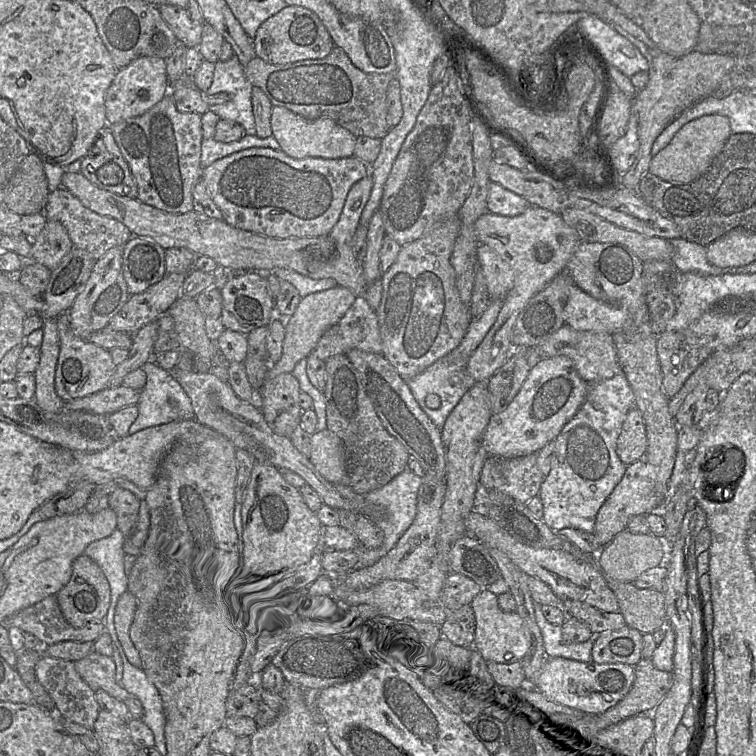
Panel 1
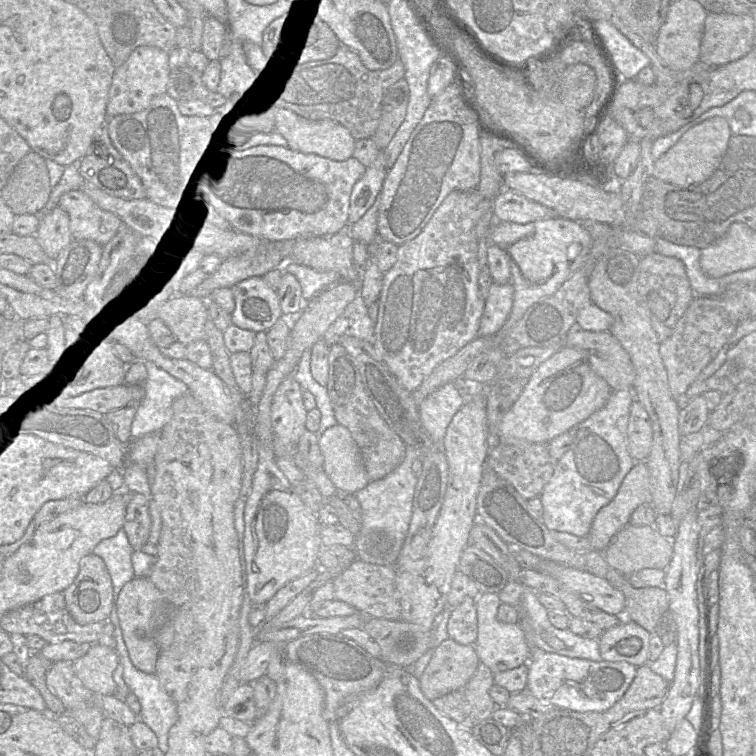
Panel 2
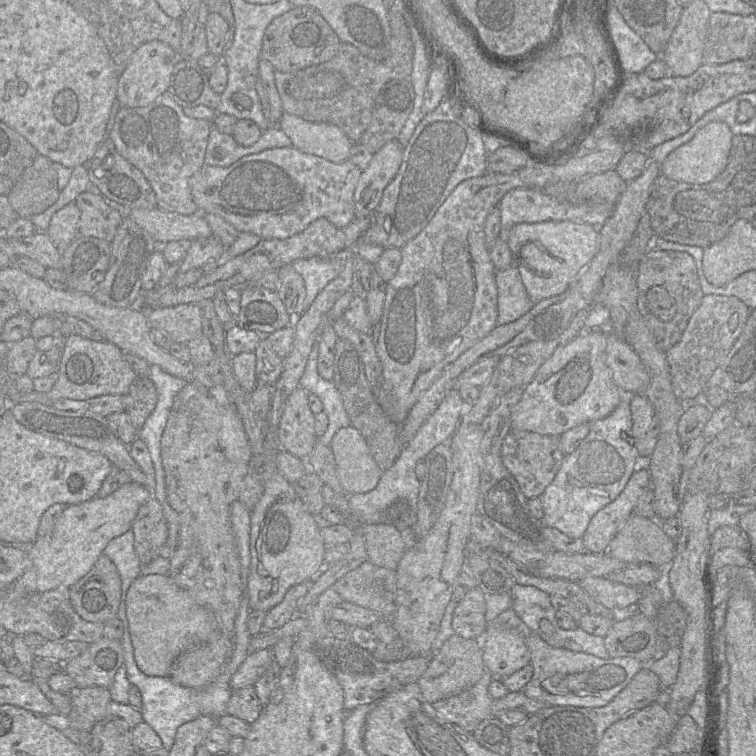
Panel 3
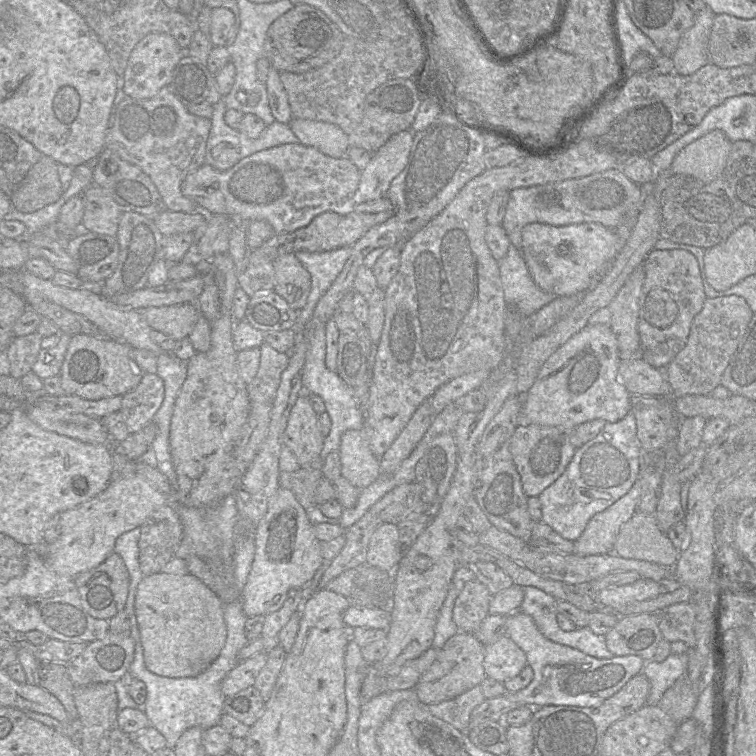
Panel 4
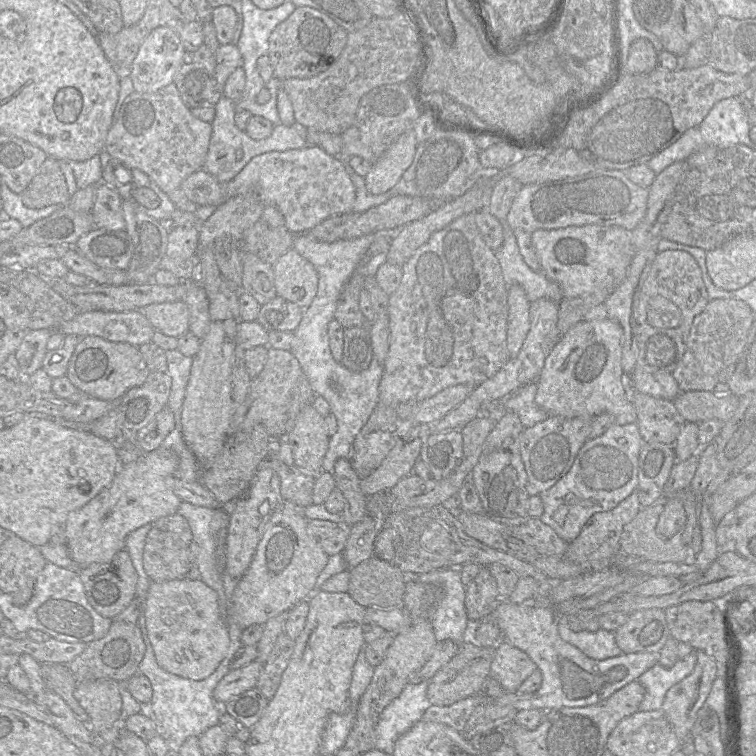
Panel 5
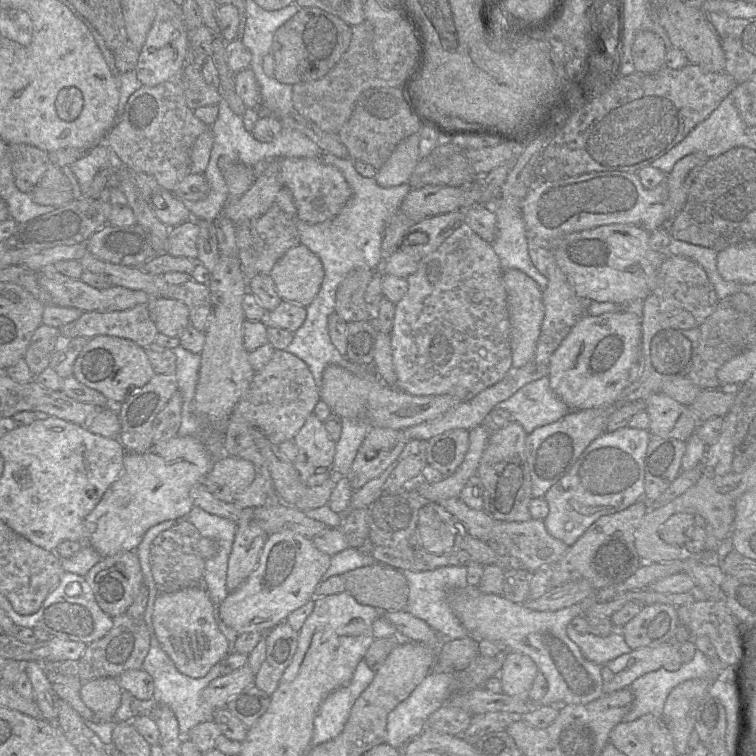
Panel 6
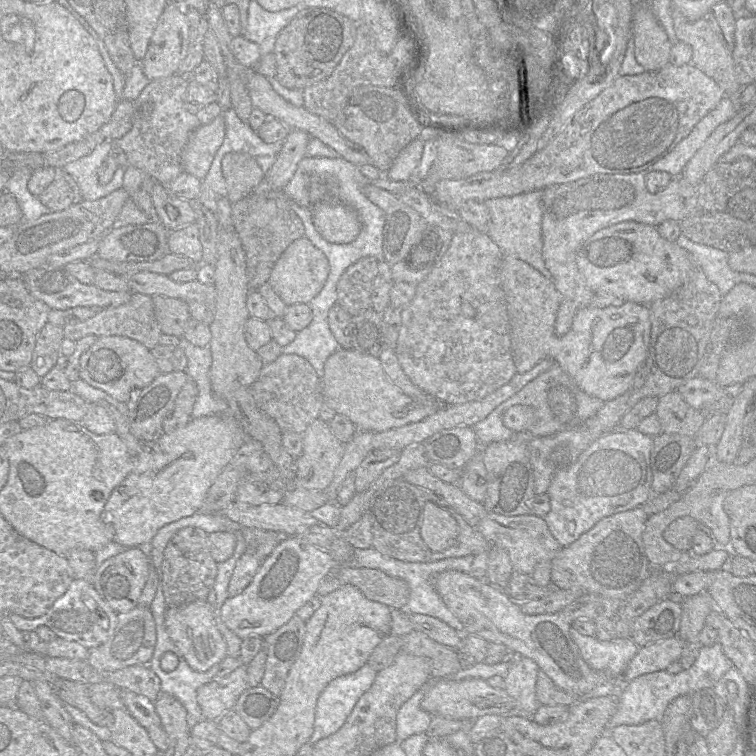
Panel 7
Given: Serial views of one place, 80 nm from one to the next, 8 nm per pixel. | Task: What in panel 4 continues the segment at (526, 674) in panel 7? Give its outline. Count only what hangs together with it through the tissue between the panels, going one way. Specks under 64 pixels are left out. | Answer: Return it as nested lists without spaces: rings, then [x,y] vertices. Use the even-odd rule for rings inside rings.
[[[507,635],[485,645],[486,678],[504,683],[517,676],[528,665],[523,650]]]

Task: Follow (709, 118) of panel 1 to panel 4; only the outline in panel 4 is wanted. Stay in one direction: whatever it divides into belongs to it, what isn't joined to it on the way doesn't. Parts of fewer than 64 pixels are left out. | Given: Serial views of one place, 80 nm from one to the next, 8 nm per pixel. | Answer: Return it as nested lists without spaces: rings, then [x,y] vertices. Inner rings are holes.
[[[713,130],[681,149],[670,167],[678,175],[703,182],[716,179],[725,168],[732,142],[721,130]]]

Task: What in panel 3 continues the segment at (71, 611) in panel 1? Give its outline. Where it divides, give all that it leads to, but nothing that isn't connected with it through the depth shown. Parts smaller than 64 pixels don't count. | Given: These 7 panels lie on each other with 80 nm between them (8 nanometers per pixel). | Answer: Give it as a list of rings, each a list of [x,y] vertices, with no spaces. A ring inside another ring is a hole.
[[[101,554],[91,570],[69,587],[70,602],[84,620],[106,623],[117,616],[121,579],[113,561]]]

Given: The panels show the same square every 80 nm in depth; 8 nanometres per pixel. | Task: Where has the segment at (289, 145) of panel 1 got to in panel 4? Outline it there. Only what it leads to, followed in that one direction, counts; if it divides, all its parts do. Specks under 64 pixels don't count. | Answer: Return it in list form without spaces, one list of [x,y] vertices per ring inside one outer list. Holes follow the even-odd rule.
[[[293,118],[289,123],[299,143],[317,148],[332,158],[343,158],[350,148],[348,135],[337,125]]]

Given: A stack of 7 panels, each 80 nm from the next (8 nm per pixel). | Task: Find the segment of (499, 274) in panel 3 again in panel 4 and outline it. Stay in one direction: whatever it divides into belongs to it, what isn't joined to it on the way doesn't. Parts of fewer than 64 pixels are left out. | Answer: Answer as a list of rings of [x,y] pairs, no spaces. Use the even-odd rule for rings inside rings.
[[[510,244],[506,255],[498,260],[504,300],[508,307],[528,317],[555,299],[533,281],[520,251]]]

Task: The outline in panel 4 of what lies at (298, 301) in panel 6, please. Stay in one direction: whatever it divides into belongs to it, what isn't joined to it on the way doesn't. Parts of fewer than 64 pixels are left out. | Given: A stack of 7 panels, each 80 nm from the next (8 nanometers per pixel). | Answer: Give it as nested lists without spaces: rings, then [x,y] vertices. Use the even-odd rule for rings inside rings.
[[[295,253],[283,254],[273,261],[275,271],[274,291],[288,305],[300,311],[306,304],[311,289],[311,276]]]

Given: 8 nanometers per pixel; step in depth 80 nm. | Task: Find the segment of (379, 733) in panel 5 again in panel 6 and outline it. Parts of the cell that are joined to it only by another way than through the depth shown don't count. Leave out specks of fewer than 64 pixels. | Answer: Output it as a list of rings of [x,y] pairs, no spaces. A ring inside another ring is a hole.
[[[430,672],[404,701],[400,702],[387,717],[386,744],[401,750],[408,741],[420,735],[426,728],[429,716],[444,705],[449,698],[449,686],[453,672]]]

